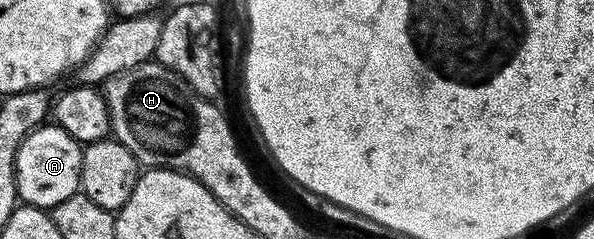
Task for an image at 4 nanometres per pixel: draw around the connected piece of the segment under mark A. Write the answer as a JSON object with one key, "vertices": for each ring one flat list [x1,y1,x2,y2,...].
{"vertices":[[53,122,30,132,16,154,16,186,23,205,49,210,64,198,72,198,80,188,80,162,83,145]]}

